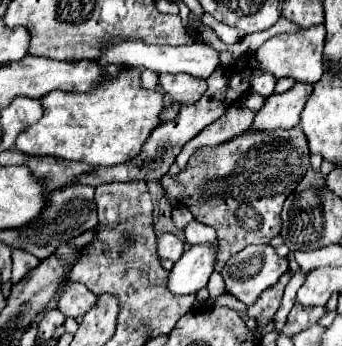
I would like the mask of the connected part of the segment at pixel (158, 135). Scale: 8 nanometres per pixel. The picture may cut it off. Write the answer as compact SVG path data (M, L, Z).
M220 66L215 70L215 76L207 78L207 92L195 102L195 104L183 104L181 112L175 120L165 122L161 126L157 126L151 136L147 138L147 142L143 144L143 150L129 162L111 166L111 168L99 168L99 172L95 172L95 176L87 176L87 180L79 180L79 184L89 184L89 186L99 186L105 182L131 182L131 180L147 180L147 182L159 182L171 168L171 164L175 162L177 154L181 152L181 148L193 138L197 136L205 126L213 124L217 118L221 118L225 114L225 104L223 104L223 94L225 94L225 82L228 80L228 74L225 69Z

